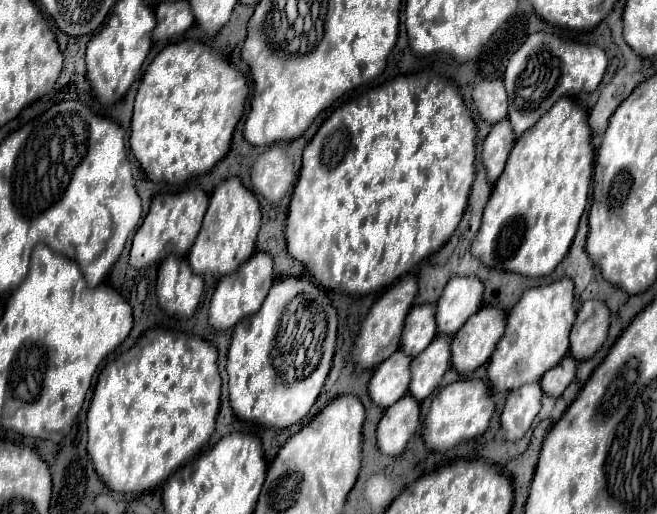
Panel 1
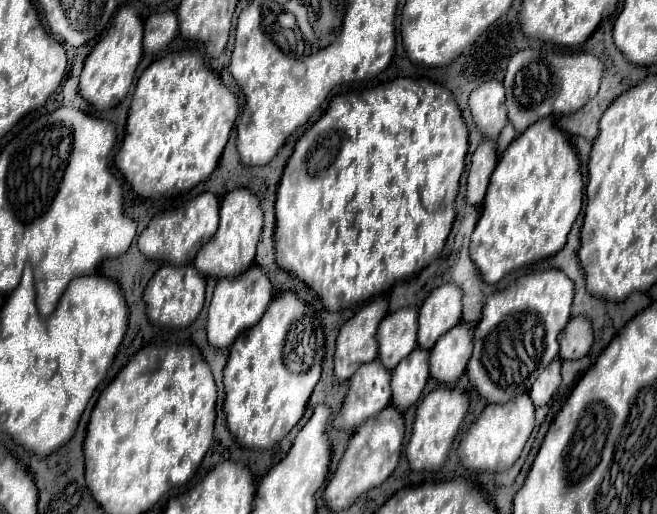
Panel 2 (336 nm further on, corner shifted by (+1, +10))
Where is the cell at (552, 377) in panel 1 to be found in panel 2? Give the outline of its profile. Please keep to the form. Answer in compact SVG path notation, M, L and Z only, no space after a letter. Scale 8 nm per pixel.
M560 358L552 360L546 366L546 370L532 384L530 398L532 398L534 406L544 406L552 398L552 394L558 390L558 386L560 386L560 366L562 366Z

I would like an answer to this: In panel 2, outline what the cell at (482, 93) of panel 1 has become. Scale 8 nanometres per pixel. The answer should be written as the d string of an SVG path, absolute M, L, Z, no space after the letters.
M490 80L478 86L468 100L472 118L488 140L496 140L506 126L505 88L502 82Z

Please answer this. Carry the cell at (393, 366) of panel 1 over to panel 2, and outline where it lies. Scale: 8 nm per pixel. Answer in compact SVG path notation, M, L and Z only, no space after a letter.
M380 360L362 364L350 378L348 394L342 400L342 408L332 420L336 430L354 430L368 418L376 416L390 404L390 370Z

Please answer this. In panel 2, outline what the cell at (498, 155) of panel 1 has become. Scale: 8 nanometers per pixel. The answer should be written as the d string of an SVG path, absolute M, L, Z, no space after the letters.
M484 140L478 150L472 156L472 164L468 170L466 178L466 204L470 206L480 206L490 182L490 176L496 168L496 152L494 152L494 142Z

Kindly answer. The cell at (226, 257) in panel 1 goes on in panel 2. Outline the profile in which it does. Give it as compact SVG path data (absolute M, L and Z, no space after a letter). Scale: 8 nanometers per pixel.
M236 188L228 192L222 198L218 232L200 248L194 266L198 268L198 272L202 272L202 276L214 276L214 278L240 276L254 264L260 230L262 230L262 208L258 198L246 188Z

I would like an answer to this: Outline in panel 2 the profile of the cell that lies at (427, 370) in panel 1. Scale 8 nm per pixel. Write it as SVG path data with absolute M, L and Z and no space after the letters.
M414 348L414 352L392 370L392 406L400 412L410 408L420 398L428 378L428 350Z

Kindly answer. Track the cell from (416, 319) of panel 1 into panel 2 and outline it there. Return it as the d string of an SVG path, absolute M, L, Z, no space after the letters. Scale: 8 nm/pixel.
M400 308L392 314L386 314L376 332L378 338L378 358L392 370L402 358L406 358L416 348L418 332L418 310Z

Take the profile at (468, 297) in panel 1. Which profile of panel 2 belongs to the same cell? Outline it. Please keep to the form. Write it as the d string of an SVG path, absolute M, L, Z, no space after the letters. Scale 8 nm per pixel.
M444 284L430 292L418 314L418 346L432 348L436 340L462 318L462 290Z

